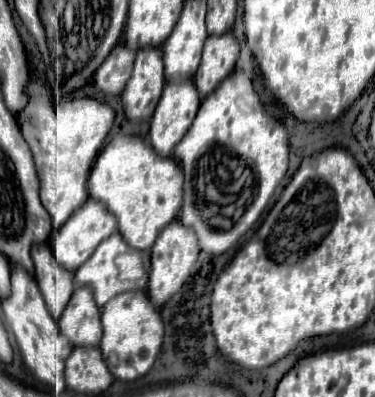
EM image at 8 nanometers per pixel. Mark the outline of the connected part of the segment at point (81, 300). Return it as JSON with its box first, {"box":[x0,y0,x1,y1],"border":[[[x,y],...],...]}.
{"box":[59,286,101,346],"border":[[[89,286],[75,288],[65,312],[59,318],[59,330],[71,346],[99,346],[101,340],[101,312],[93,302]]]}

